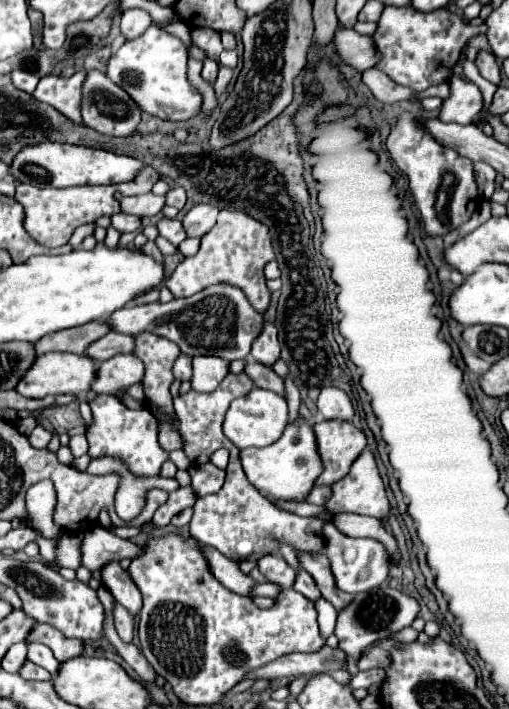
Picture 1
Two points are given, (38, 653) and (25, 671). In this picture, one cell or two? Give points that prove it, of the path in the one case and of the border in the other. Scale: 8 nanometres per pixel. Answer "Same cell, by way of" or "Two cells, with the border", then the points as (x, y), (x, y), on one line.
Two cells, with the border (27, 659), (50, 672), (52, 680)

